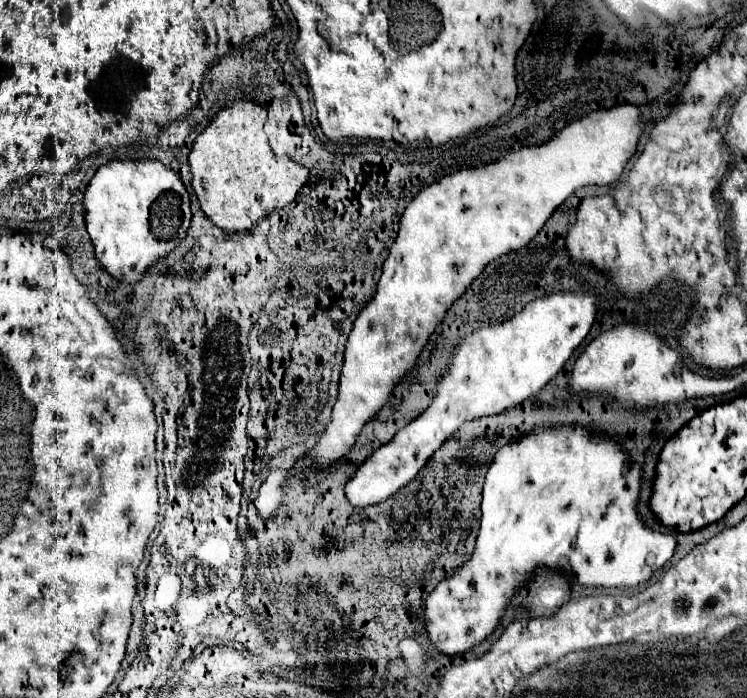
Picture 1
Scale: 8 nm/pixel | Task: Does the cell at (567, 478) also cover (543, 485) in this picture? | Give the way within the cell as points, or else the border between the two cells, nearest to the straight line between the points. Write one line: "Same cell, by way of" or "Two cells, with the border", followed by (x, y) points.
Same cell, by way of (555, 474)

